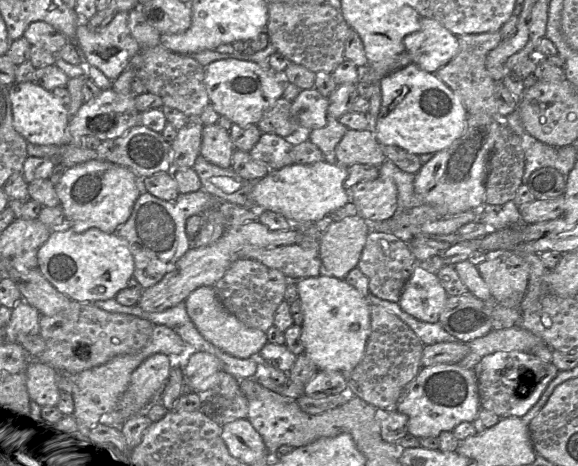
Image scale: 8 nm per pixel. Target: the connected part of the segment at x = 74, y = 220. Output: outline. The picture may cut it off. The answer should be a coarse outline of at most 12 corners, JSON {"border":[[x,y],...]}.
{"border":[[98,159],[55,189],[71,229],[115,233],[143,181]]}

